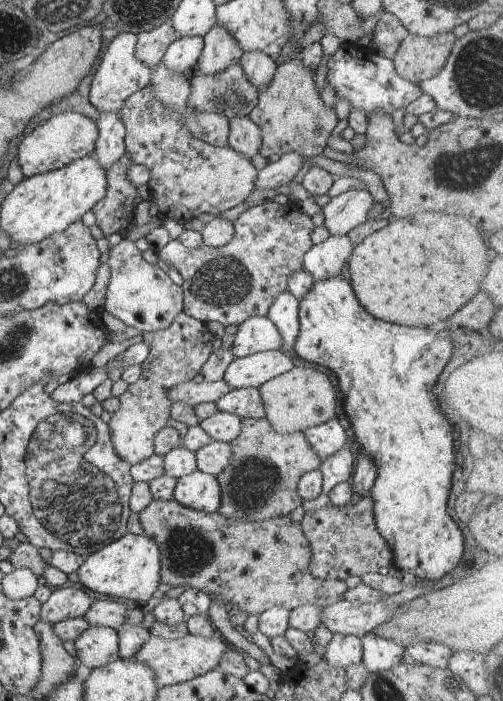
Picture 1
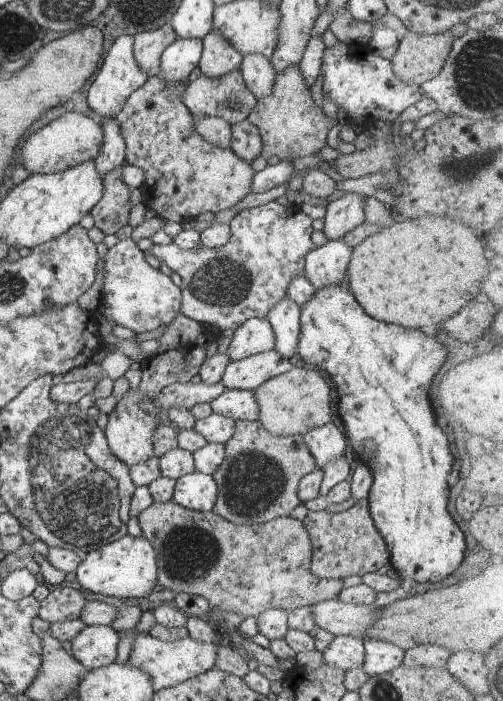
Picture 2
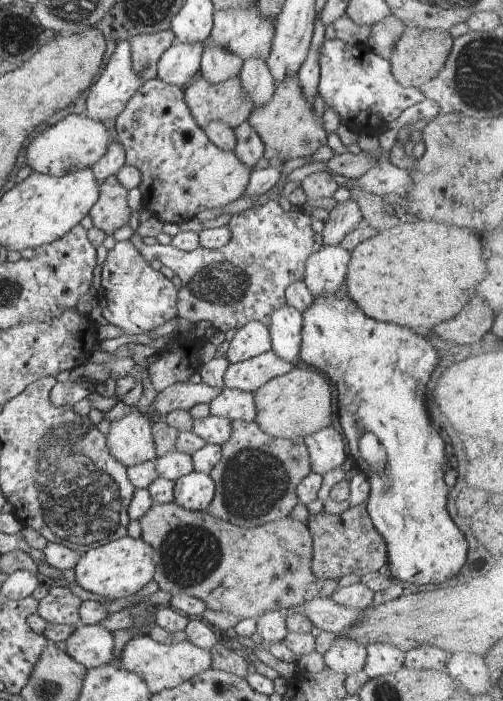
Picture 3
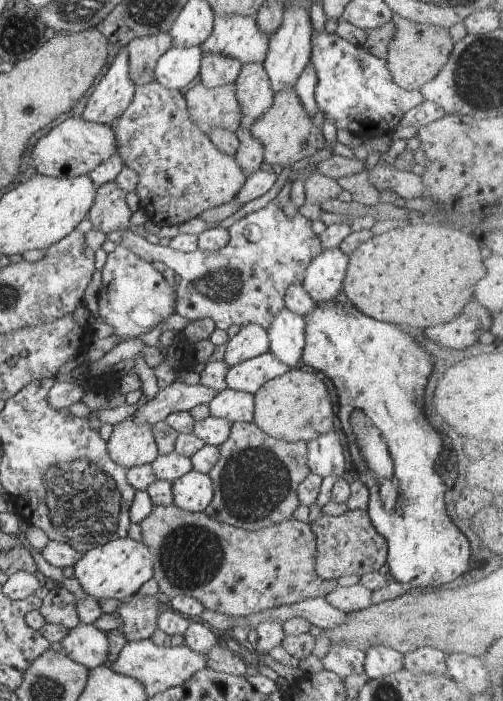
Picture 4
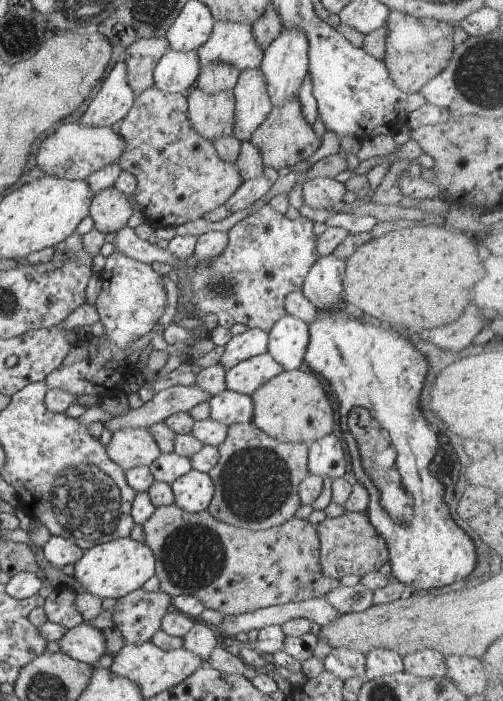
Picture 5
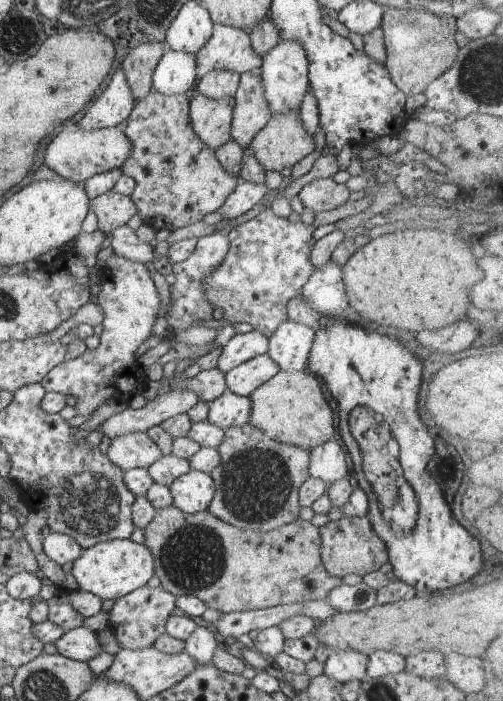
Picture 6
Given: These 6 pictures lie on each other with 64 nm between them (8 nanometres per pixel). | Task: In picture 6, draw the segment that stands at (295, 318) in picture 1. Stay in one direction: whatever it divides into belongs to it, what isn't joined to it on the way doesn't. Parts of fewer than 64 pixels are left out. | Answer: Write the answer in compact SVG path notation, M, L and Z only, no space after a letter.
M287 319L269 338L267 355L286 372L302 372L308 366L308 356L316 331Z

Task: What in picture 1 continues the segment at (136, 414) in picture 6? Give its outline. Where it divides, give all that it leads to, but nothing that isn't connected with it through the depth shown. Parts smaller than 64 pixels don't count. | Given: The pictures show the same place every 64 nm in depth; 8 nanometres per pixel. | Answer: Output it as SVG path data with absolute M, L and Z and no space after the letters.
M224 379L214 382L194 382L176 384L169 390L169 402L183 402L195 407L202 403L216 403L221 396L226 396L233 388Z

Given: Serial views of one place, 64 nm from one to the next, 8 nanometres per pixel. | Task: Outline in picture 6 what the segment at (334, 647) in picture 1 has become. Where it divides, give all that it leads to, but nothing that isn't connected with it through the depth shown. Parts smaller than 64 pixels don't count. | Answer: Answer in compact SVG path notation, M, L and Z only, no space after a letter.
M350 649L333 650L324 664L324 673L342 684L367 678L368 656Z

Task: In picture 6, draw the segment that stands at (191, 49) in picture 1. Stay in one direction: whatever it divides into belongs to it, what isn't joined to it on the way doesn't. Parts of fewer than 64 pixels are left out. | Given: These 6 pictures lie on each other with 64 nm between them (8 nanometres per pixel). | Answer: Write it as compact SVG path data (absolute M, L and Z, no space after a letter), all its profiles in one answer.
M166 49L154 69L152 88L166 96L191 95L197 79L195 54Z

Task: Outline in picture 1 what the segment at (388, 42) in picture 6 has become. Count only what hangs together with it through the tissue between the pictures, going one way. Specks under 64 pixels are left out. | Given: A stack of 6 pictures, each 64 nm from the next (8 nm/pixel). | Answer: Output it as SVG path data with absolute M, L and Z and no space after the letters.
M451 32L433 37L408 34L392 60L394 70L398 76L418 84L431 79L442 70L456 39Z

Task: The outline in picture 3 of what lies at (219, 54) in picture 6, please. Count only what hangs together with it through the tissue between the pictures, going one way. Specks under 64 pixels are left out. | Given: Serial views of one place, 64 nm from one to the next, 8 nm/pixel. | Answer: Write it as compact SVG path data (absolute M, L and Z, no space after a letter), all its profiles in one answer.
M257 6L250 8L230 8L230 10L215 11L213 16L213 29L205 44L216 44L226 48L228 52L234 52L243 61L248 58L265 58L270 54L272 38L274 38L275 24L272 20L266 20L266 16L260 14Z

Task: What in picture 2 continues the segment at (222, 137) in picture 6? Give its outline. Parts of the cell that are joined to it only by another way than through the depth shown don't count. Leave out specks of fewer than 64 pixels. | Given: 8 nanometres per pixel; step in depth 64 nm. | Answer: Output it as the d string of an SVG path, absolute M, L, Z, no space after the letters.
M241 69L233 70L222 78L208 78L198 72L189 79L185 92L182 94L183 102L190 110L194 120L202 118L218 117L223 118L228 124L236 124L248 118L251 110L257 103L256 97L244 82Z

